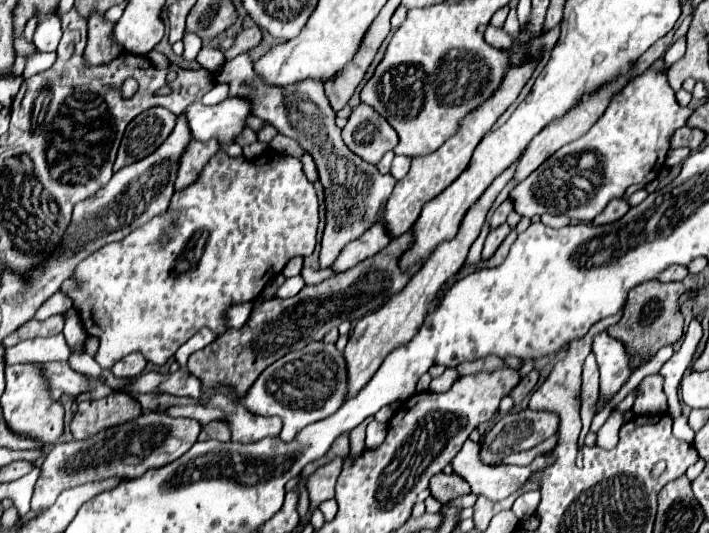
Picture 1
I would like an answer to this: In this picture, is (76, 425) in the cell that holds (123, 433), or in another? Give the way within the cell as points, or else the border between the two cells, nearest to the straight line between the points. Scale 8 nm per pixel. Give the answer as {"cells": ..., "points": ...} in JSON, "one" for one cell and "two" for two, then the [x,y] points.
{"cells":"two","points":[[74,439],[85,440],[86,438],[91,438],[102,430],[135,420],[138,416],[141,416],[142,412]]}

